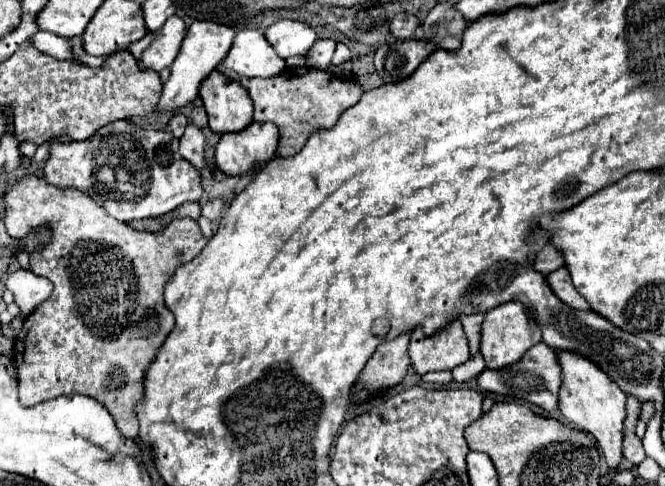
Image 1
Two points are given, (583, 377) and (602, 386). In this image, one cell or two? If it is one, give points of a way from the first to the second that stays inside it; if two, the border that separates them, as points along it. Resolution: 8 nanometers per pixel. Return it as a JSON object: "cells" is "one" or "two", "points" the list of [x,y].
{"cells":"one","points":[[588,372]]}

